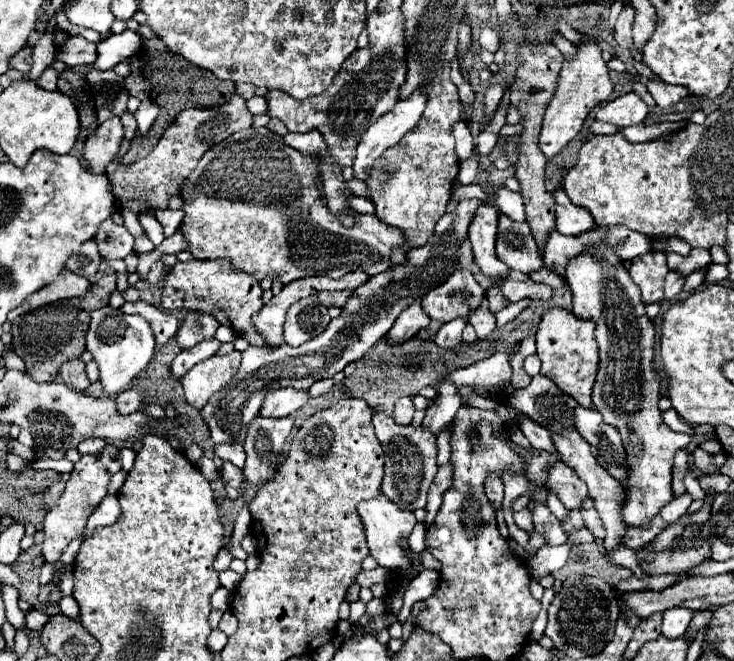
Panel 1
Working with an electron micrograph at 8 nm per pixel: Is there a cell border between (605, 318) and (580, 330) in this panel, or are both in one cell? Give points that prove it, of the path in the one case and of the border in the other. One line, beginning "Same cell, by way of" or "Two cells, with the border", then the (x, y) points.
Two cells, with the border (572, 312), (577, 319), (592, 320), (592, 322), (596, 323), (594, 334), (599, 348), (599, 364), (595, 384), (592, 388), (592, 408)

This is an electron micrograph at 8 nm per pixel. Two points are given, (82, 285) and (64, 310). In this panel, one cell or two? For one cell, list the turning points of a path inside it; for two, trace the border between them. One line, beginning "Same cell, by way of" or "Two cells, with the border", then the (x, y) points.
Two cells, with the border (12, 322), (19, 315), (24, 315), (39, 307), (62, 300), (83, 298), (91, 290), (92, 285)

